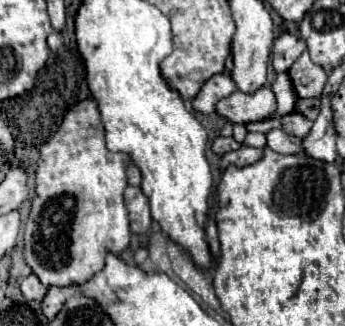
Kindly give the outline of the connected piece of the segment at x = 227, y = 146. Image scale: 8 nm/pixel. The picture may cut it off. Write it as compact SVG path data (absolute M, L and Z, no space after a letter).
M218 136L214 142L212 142L212 150L222 156L226 152L232 152L232 150L240 150L244 144L242 142L236 142L234 138L224 138L224 136Z

